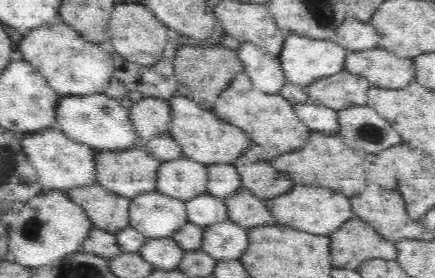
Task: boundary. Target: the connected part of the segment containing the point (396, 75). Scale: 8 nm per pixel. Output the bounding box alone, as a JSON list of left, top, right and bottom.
[344,45,415,89]

